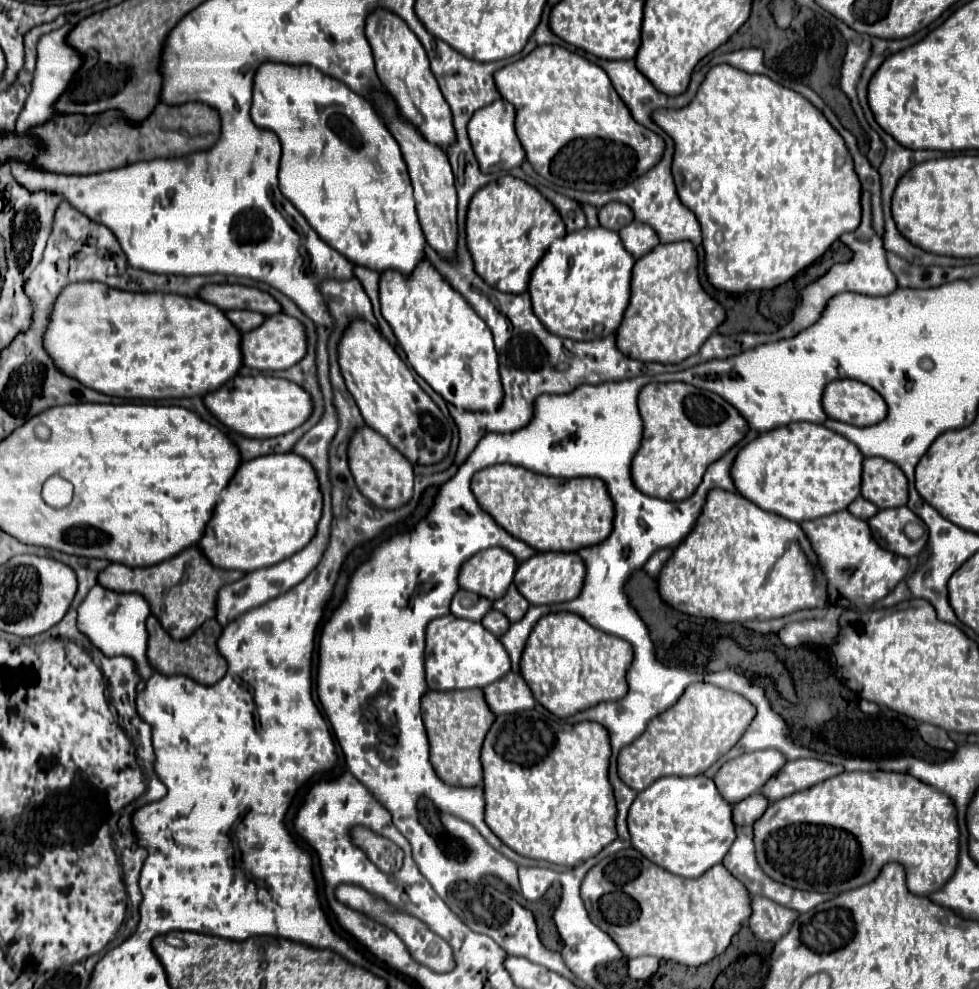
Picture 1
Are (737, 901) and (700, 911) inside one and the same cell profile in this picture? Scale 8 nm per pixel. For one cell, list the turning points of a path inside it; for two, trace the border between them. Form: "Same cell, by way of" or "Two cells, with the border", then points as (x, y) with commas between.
Same cell, by way of (718, 902)

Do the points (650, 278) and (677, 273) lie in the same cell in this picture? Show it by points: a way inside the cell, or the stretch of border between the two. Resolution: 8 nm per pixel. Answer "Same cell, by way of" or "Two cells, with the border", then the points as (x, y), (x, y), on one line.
Same cell, by way of (669, 270)

